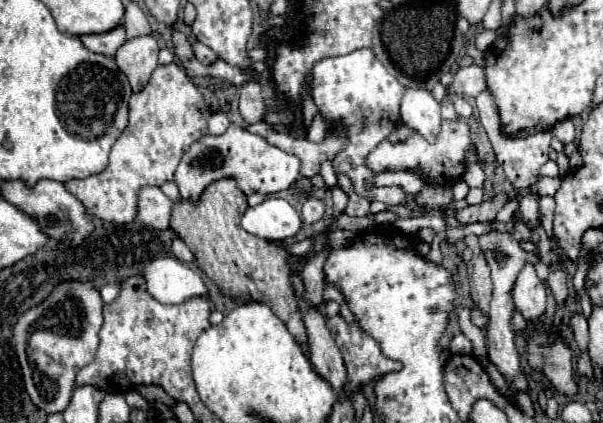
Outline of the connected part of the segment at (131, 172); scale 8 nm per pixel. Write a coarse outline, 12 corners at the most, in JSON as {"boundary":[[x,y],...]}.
{"boundary":[[158,66],[106,170],[68,180],[90,216],[136,216],[208,132],[200,90]]}

